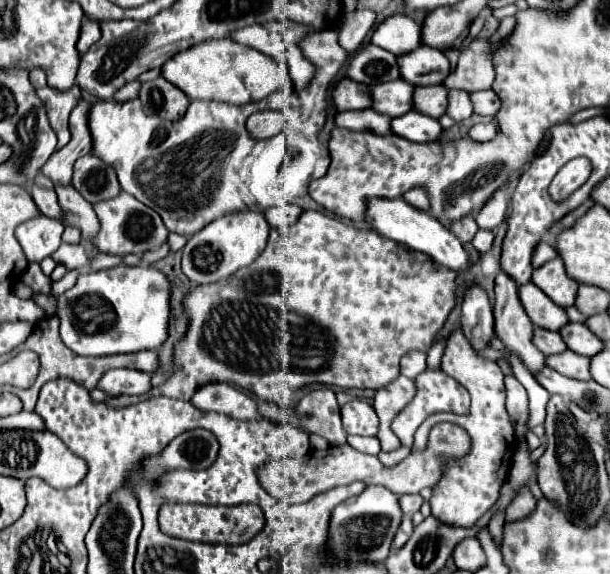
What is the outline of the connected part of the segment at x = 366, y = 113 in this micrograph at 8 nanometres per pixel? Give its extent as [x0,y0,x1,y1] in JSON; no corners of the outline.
[335,110,391,134]

